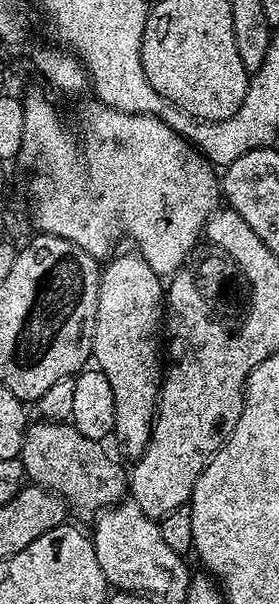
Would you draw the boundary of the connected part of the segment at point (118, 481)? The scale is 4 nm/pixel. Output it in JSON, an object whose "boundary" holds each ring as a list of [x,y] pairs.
{"boundary":[[[39,419],[38,424],[31,423],[26,429],[26,437],[22,443],[21,462],[26,471],[25,479],[33,482],[39,488],[47,488],[62,497],[71,509],[79,508],[82,512],[97,514],[107,508],[113,508],[127,495],[128,472],[121,468],[108,453],[102,449],[103,445],[92,438],[84,438],[80,430],[74,428],[73,423],[57,420]]]}

